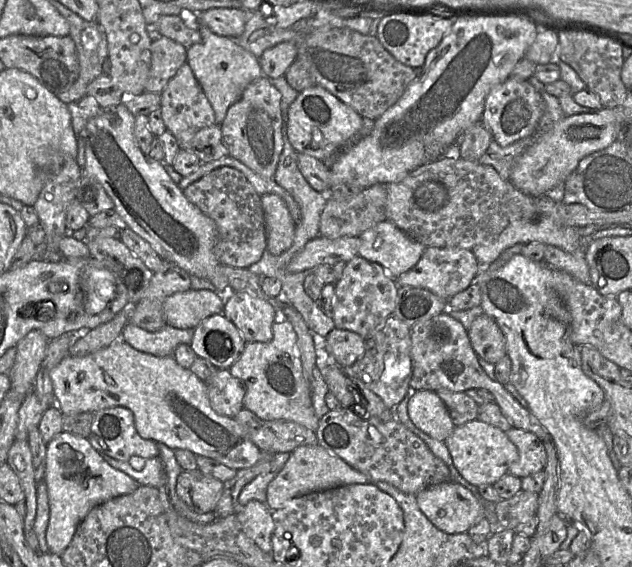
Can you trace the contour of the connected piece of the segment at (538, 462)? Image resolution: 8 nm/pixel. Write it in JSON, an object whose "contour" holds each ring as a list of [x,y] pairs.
{"contour":[[[511,427],[505,433],[511,442],[516,446],[519,452],[519,458],[509,467],[508,472],[510,474],[522,479],[526,476],[532,475],[545,469],[547,454],[541,439],[539,439],[534,433],[530,431],[525,431],[515,427]]]}

